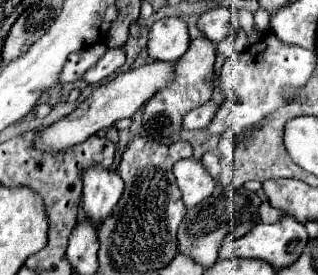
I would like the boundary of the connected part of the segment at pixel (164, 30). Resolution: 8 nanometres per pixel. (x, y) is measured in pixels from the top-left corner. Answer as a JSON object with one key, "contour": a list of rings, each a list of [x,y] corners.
{"contour":[[[159,19],[149,29],[147,53],[153,61],[177,61],[185,55],[189,47],[187,25],[177,19]]]}

